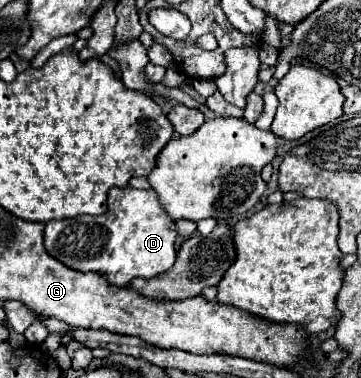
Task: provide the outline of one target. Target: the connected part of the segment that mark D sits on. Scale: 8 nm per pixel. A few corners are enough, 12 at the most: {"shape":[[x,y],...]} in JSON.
{"shape":[[112,188],[106,214],[50,220],[44,246],[114,286],[172,268],[156,192]]}

